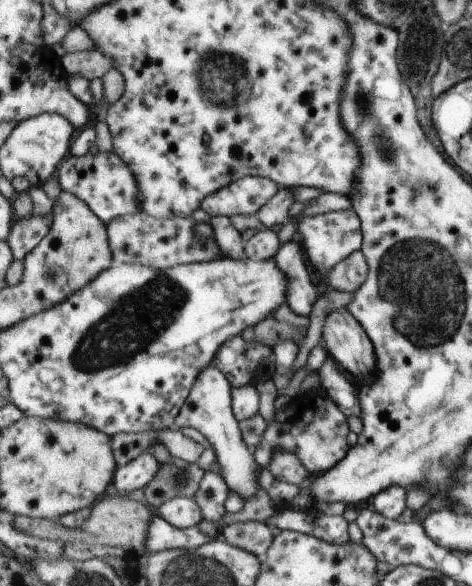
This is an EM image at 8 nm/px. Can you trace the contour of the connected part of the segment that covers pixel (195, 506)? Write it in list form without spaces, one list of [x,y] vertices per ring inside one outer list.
[[[180,497],[169,500],[158,509],[170,524],[181,529],[194,528],[204,520],[204,510],[196,498]]]

